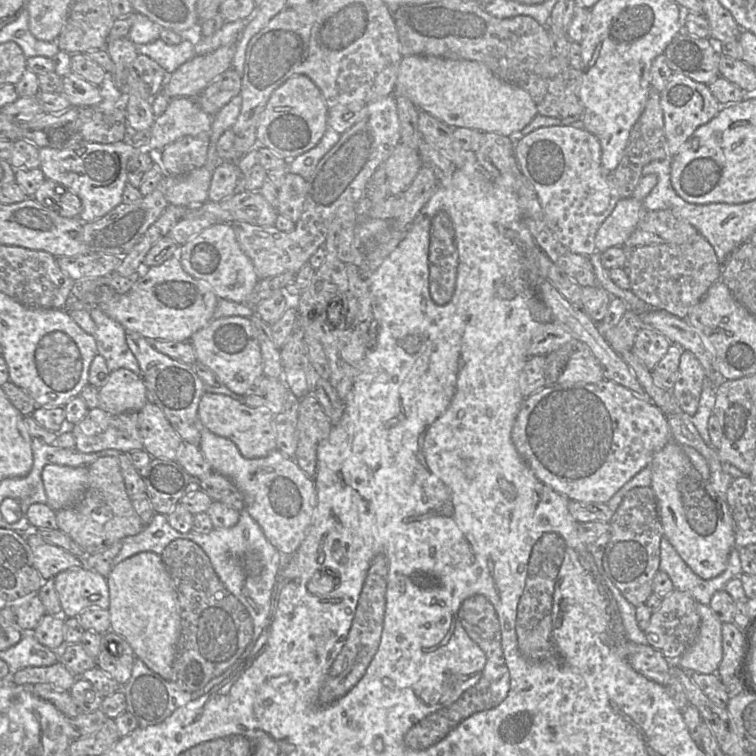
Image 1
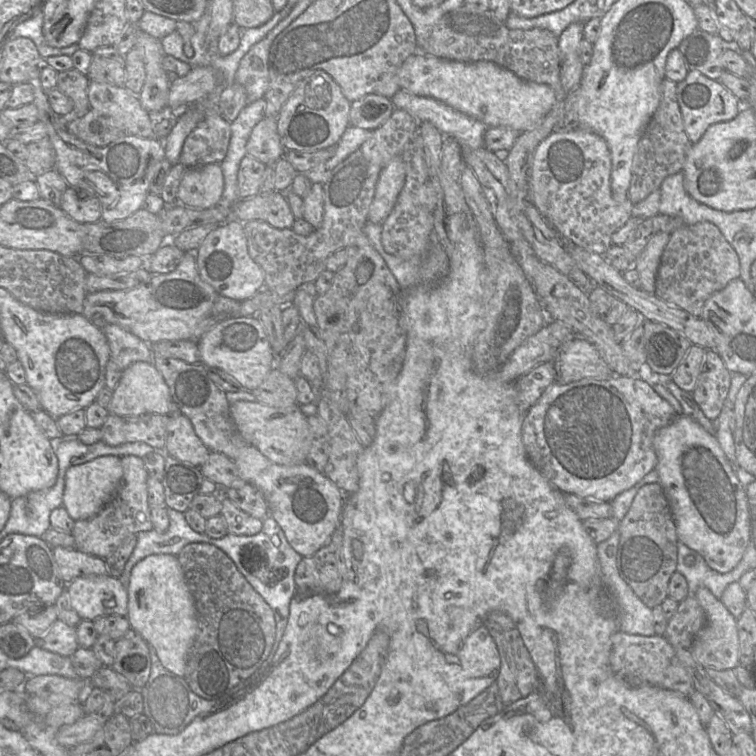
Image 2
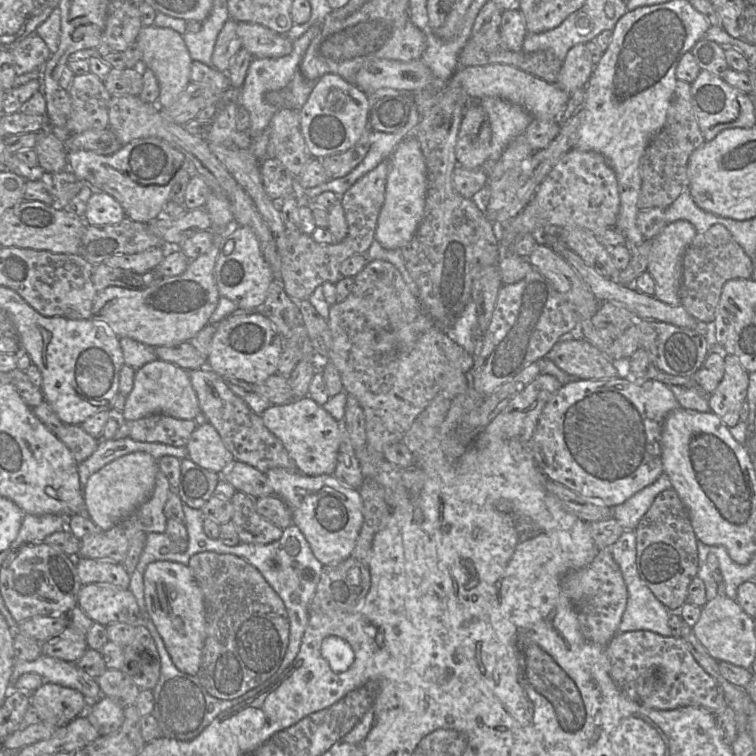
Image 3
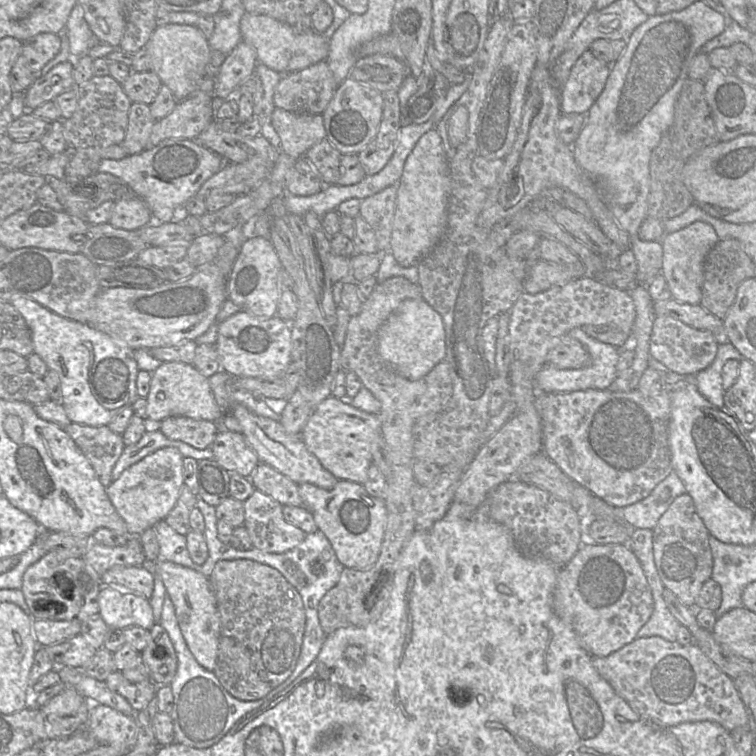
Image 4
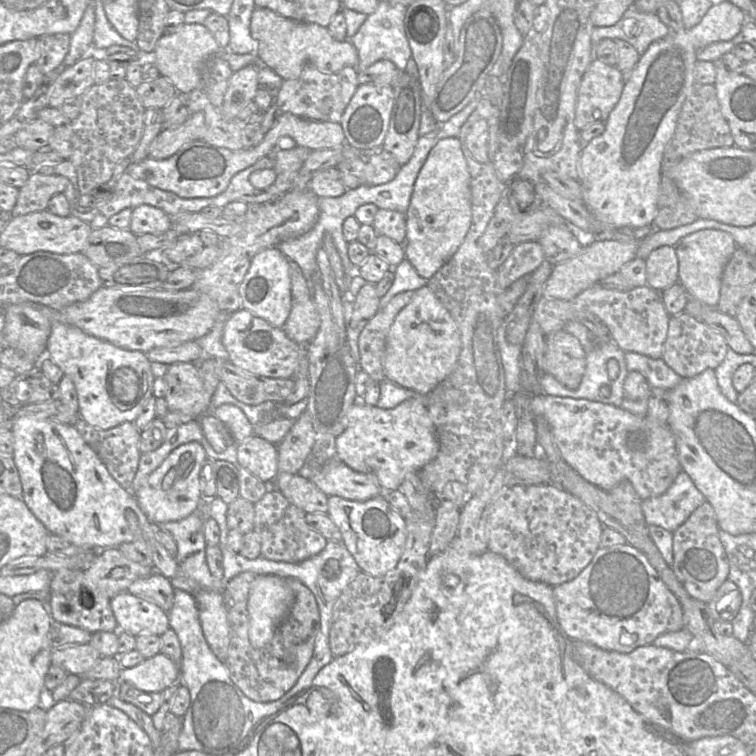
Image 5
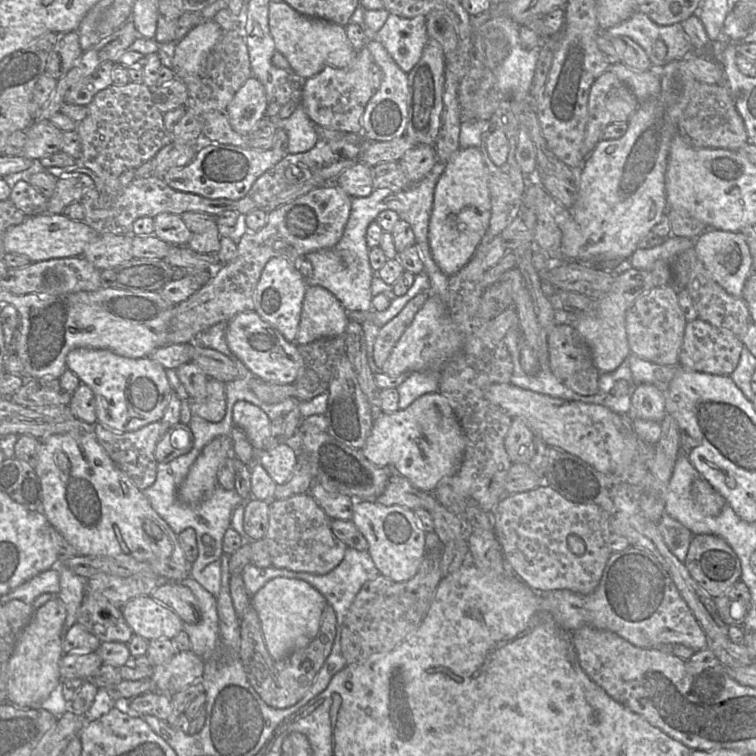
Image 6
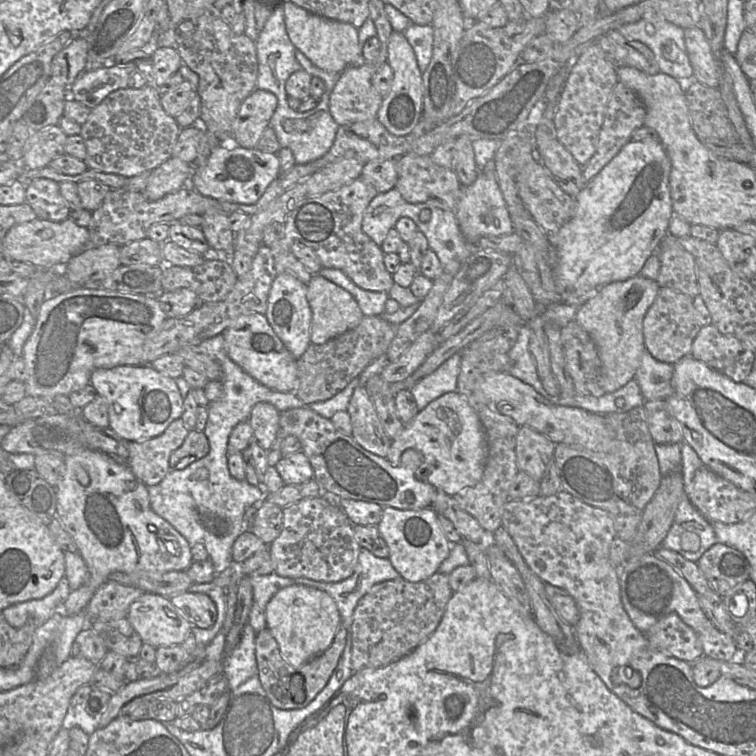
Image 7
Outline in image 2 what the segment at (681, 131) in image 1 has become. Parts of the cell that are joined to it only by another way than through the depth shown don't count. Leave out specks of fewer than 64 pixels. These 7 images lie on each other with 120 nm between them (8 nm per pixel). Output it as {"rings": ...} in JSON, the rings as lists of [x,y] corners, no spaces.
{"rings":[[[689,71],[686,78],[677,83],[676,93],[685,132],[693,144],[701,139],[710,125],[732,120],[743,104],[746,104],[742,103],[719,80],[708,78],[699,71]]]}

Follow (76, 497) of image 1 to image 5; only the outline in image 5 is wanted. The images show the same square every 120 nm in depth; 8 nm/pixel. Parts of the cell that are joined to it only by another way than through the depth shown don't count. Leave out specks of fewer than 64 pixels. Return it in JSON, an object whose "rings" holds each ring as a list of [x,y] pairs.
{"rings":[[[182,444],[171,451],[162,464],[148,476],[144,485],[137,490],[131,489],[148,520],[159,525],[185,519],[197,511],[204,503],[200,491],[200,474],[209,461],[201,444]]]}

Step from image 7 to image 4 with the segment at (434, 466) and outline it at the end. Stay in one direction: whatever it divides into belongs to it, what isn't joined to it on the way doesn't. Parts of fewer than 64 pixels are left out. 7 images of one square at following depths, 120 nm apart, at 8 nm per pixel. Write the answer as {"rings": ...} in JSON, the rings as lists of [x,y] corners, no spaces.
{"rings":[[[332,396],[317,405],[299,436],[308,451],[337,479],[362,486],[368,480],[374,452],[382,449],[378,415],[362,411],[345,399]]]}

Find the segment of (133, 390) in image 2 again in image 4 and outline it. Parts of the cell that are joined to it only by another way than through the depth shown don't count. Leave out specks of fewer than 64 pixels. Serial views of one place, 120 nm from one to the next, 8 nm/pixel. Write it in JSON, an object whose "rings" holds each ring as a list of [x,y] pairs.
{"rings":[[[163,362],[153,371],[150,389],[145,398],[143,418],[147,421],[161,421],[171,416],[186,416],[193,419],[219,422],[224,411],[217,404],[208,378],[192,364]]]}

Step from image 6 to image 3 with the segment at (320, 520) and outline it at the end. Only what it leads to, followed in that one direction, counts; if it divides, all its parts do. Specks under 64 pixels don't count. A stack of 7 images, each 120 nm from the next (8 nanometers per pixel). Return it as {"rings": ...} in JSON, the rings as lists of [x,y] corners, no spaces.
{"rings":[[[237,491],[230,499],[232,521],[241,543],[269,544],[279,540],[283,529],[263,518],[256,510],[255,498]]]}

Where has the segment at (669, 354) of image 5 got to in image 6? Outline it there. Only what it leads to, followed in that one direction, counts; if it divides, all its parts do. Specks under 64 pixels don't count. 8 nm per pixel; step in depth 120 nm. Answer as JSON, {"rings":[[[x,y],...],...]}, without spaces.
{"rings":[[[695,319],[686,324],[678,366],[701,373],[730,376],[739,363],[743,348],[742,341],[730,331]]]}

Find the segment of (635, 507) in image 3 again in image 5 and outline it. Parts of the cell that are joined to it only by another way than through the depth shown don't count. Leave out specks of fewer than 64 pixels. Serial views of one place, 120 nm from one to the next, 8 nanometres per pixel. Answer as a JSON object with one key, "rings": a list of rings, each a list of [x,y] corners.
{"rings":[[[681,470],[663,494],[643,500],[642,511],[648,526],[656,525],[674,532],[705,502],[690,476]]]}

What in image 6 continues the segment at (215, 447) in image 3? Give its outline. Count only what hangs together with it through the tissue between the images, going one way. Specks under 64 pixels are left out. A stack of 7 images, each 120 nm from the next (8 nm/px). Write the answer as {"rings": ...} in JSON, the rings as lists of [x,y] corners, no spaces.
{"rings":[[[279,443],[274,448],[257,451],[260,463],[277,485],[286,483],[292,476],[299,451],[288,444]]]}

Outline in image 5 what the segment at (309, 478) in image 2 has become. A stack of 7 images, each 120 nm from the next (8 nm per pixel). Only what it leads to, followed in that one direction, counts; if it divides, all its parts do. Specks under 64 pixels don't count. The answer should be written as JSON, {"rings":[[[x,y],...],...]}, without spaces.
{"rings":[[[328,496],[327,515],[339,528],[341,543],[351,553],[363,573],[383,577],[396,568],[407,538],[406,521],[383,496],[366,501]]]}

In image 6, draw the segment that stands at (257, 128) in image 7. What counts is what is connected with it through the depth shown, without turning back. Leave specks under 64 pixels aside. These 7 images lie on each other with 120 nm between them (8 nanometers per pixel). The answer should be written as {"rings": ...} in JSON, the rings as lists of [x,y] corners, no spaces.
{"rings":[[[252,75],[228,105],[229,122],[233,129],[246,137],[266,116],[269,102],[264,85]]]}

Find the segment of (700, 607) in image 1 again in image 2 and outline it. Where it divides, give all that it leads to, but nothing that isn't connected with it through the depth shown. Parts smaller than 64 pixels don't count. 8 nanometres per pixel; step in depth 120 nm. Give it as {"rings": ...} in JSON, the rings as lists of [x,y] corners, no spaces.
{"rings":[[[707,588],[697,589],[694,598],[706,614],[706,625],[692,642],[693,658],[705,668],[715,670],[733,670],[739,664],[739,640],[737,618],[735,618],[720,599],[716,598]]]}

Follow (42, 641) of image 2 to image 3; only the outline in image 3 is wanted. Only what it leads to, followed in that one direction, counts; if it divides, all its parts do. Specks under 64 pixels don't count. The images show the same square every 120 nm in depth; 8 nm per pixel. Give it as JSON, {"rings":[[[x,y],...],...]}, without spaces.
{"rings":[[[66,627],[57,636],[43,642],[42,653],[76,663],[88,648],[85,634],[71,627]]]}

